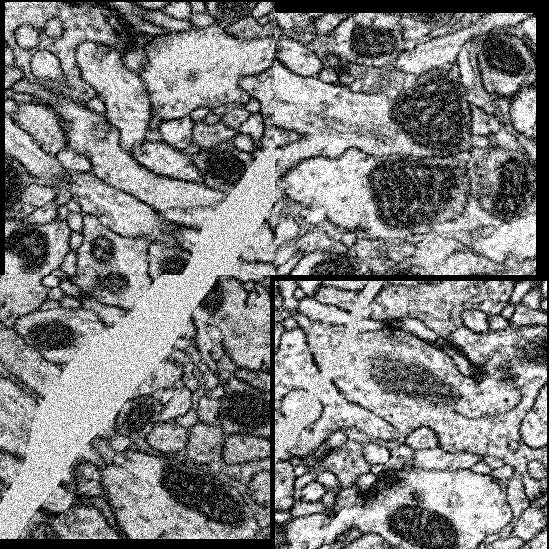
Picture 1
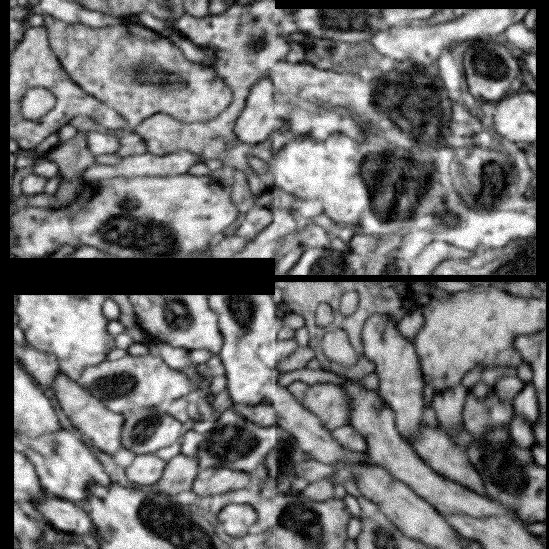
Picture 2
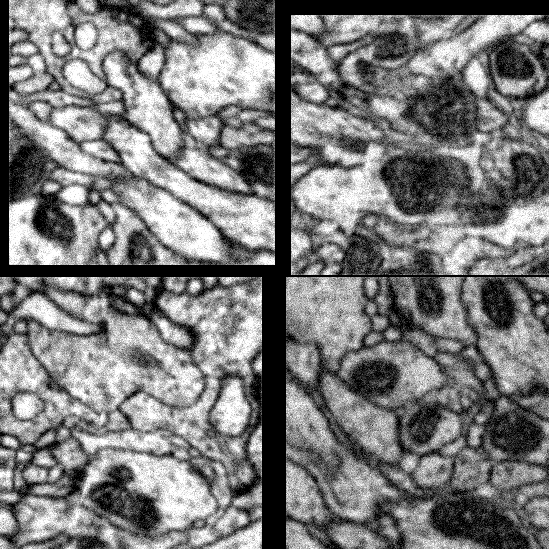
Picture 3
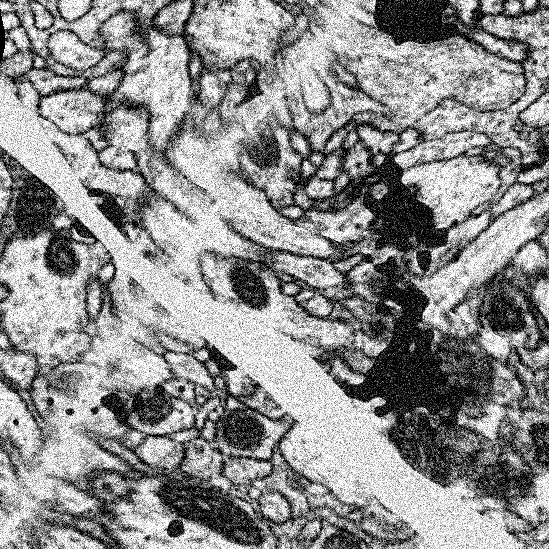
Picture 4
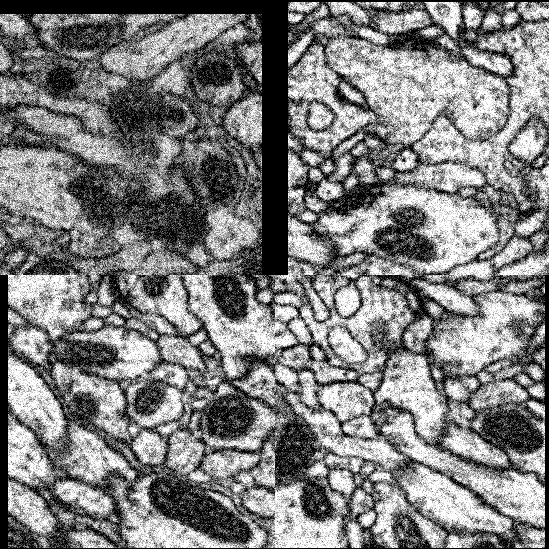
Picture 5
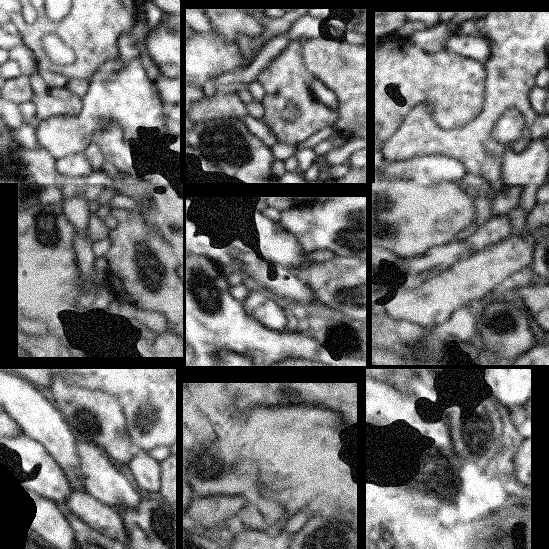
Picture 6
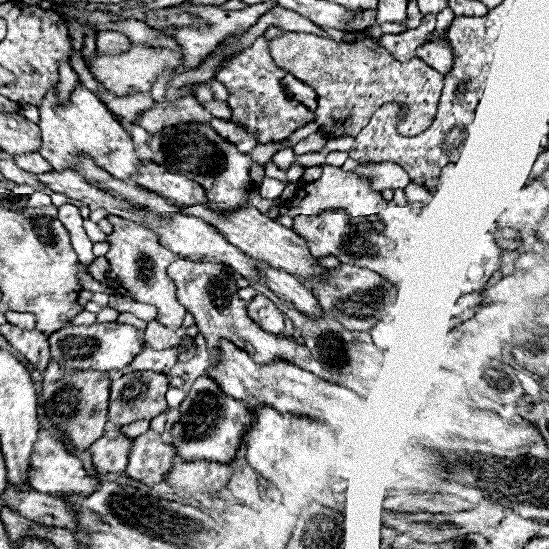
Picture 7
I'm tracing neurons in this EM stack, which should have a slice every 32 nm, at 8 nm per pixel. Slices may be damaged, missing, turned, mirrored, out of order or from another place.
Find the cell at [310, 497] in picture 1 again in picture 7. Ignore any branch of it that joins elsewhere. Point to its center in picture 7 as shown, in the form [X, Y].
[270, 188]

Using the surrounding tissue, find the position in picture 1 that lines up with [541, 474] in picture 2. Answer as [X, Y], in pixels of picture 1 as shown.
[286, 466]

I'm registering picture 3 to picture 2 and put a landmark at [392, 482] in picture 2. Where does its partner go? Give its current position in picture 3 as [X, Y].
[151, 189]

